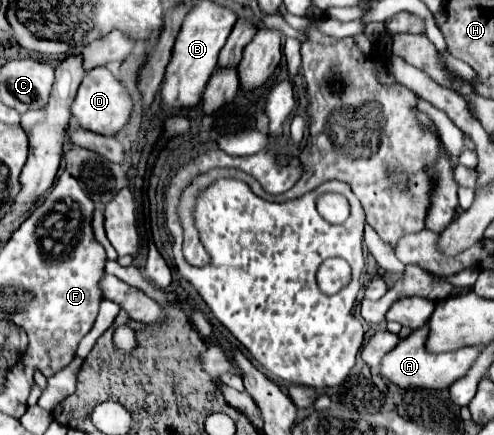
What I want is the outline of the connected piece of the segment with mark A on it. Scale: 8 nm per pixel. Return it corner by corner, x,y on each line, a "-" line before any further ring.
428,325
414,329
408,337
400,339
398,345
386,353
386,357
380,363
380,373
394,383
400,389
410,389
410,387
418,387
418,389
446,389
450,387
454,381
458,381
460,377
464,377
470,369
470,365
476,361
478,357
478,347
462,347
458,351
448,351
448,353
438,353
438,355
430,355
430,351
426,351
424,341
426,341
426,333
428,333

